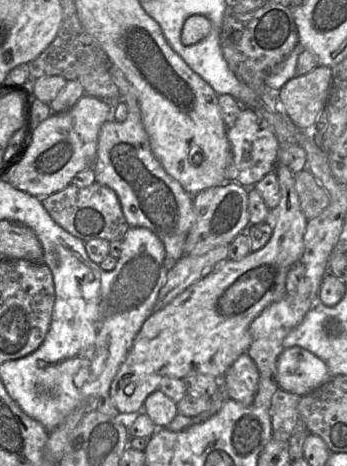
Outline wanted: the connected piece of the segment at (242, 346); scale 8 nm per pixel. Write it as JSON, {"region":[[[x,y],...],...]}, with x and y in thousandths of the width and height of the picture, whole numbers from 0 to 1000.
{"region":[[[798,350],[790,369],[801,382],[804,401],[807,401],[807,433],[804,440],[793,453],[793,466],[787,474],[787,500],[778,511],[778,515],[769,519],[769,524],[752,532],[744,539],[720,541],[712,549],[697,554],[686,560],[671,558],[654,558],[646,564],[640,564],[620,582],[614,582],[608,588],[602,588],[597,594],[573,601],[562,609],[542,616],[533,624],[527,624],[519,633],[513,633],[493,650],[487,650],[481,657],[476,657],[467,663],[444,665],[432,678],[421,685],[415,691],[409,704],[392,719],[386,734],[380,738],[380,745],[375,753],[369,755],[357,777],[340,792],[314,837],[314,850],[329,865],[331,873],[343,882],[346,891],[360,897],[360,901],[375,899],[386,891],[409,884],[415,861],[421,854],[450,839],[458,833],[461,820],[473,809],[496,809],[496,811],[513,811],[527,813],[536,807],[548,803],[594,803],[608,805],[620,809],[628,815],[637,815],[637,811],[646,807],[651,796],[660,792],[660,788],[677,777],[677,773],[697,760],[712,758],[723,734],[726,723],[720,717],[720,695],[726,689],[778,652],[807,646],[816,642],[816,637],[824,633],[824,592],[836,577],[836,573],[862,560],[873,547],[876,541],[876,500],[882,496],[882,485],[888,479],[888,470],[879,466],[876,457],[870,455],[870,448],[865,444],[865,431],[859,416],[850,408],[850,382],[847,373],[839,369],[839,365],[810,350]]]}

